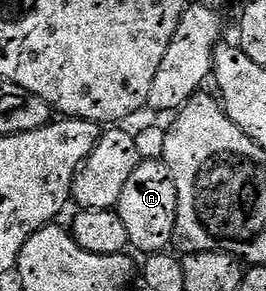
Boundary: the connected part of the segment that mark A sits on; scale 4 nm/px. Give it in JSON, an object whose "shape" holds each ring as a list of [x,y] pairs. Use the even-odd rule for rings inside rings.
{"shape":[[[143,160],[136,168],[136,172],[132,172],[116,209],[120,220],[124,220],[130,246],[138,249],[139,255],[161,254],[171,249],[175,241],[178,197],[176,180],[172,180],[172,172],[168,172],[165,162]]]}

